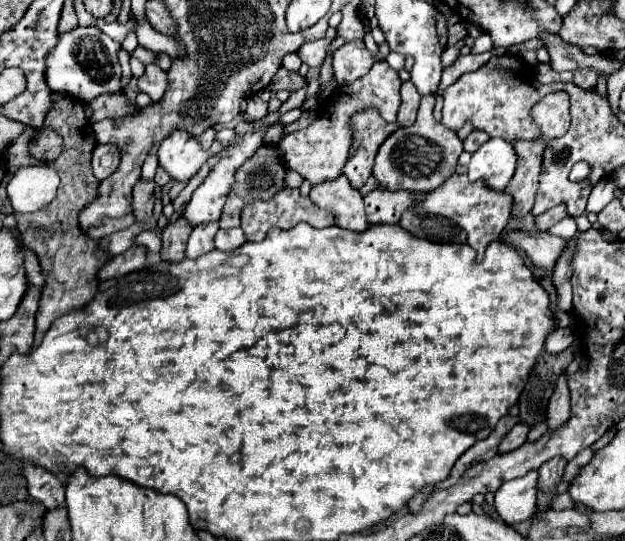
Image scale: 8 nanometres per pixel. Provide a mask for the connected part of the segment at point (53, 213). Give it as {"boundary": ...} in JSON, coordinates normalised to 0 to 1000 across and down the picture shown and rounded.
{"boundary":[[[90,172],[86,183],[90,183],[90,198],[77,209],[70,227],[90,238],[102,257],[102,279],[96,283],[93,294],[80,301],[80,309],[93,316],[99,338],[93,346],[90,368],[80,379],[74,379],[58,394],[26,397],[35,449],[58,464],[70,508],[70,534],[67,534],[64,571],[58,582],[58,616],[54,616],[51,645],[64,638],[70,616],[93,586],[109,582],[118,571],[131,571],[144,560],[157,530],[154,505],[176,479],[173,468],[163,468],[157,460],[157,445],[134,438],[125,420],[125,390],[154,368],[157,331],[150,327],[144,309],[144,290],[147,290],[147,275],[154,272],[154,253],[141,235],[141,224],[134,216],[134,194],[125,183],[99,172]]]}

